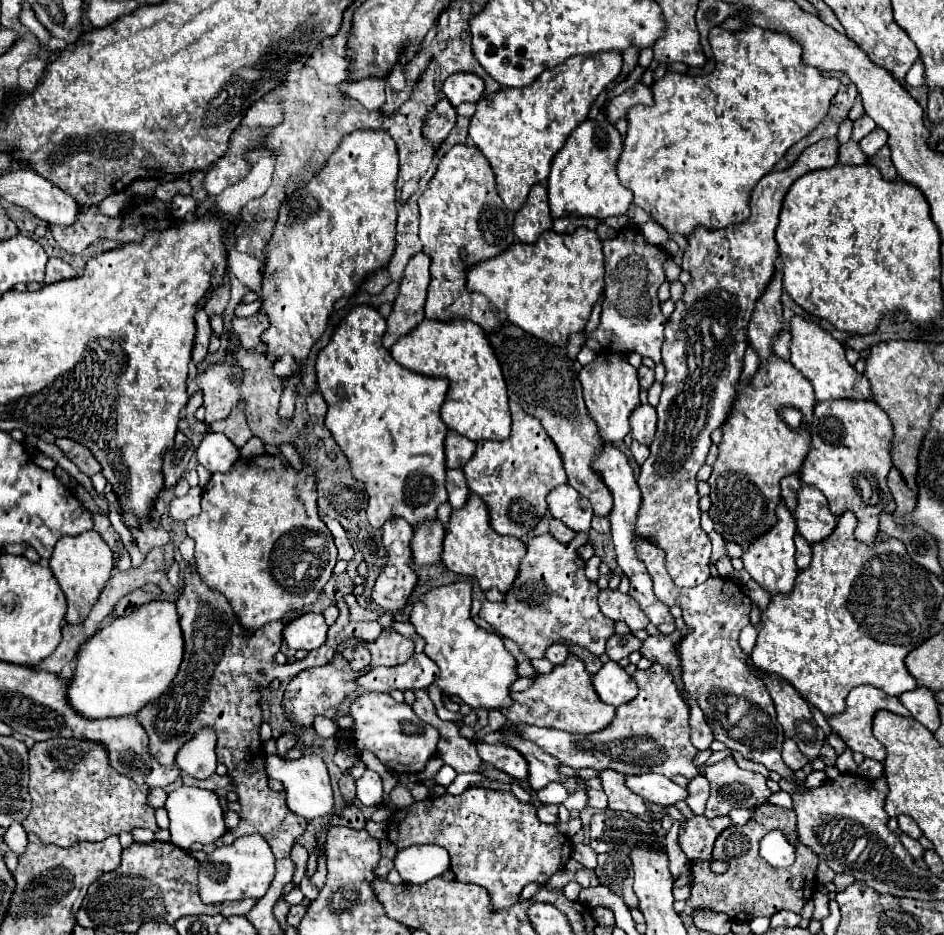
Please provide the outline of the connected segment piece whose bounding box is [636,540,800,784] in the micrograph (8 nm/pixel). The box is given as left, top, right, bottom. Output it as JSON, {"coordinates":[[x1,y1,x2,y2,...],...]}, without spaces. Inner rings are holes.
{"coordinates":[[642,540,642,544,636,542,636,556,644,562,648,574,652,576,656,598,664,604,680,606,684,622,692,628,692,632,680,642,682,680,686,692,698,700,702,712,706,714,714,738,726,744,726,748,740,752,744,758,778,772,784,780,800,784,794,772,780,758,784,734,776,724,772,698,768,696,764,682,746,670,746,654,738,644,742,626,750,624,748,614,752,600,728,578,708,578,696,588,676,588,672,580,668,580,668,572,664,572,664,552,646,540],[726,694,734,694,740,700,722,700],[710,696,718,696,714,700,718,704,712,704]]}

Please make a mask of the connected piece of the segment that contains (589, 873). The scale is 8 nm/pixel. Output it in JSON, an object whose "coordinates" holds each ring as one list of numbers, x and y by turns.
{"coordinates":[[582,868,578,872,574,872,572,876,574,882,578,882,582,888,590,888,590,886,598,886,598,878,594,874,594,870,588,870,588,868]]}

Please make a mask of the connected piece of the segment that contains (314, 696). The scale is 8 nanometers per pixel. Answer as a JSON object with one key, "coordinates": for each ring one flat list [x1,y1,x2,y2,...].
{"coordinates":[[344,642,336,650,336,654,332,658,332,664,324,664,324,666,318,666,318,668,302,670,286,686,286,692,284,692,284,710,286,710,286,714,288,714,288,718,292,720,294,726,312,726,312,720,314,720,316,714,322,714,326,718,334,718,338,706,342,704,342,700,356,690,356,676,360,676,362,672,354,672,350,668,348,660,342,656,342,650,348,644,350,642]]}

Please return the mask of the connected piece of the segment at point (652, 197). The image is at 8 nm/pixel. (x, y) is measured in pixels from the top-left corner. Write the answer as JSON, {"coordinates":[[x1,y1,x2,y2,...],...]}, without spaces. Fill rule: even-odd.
{"coordinates":[[748,26,736,32,728,32,722,28,712,28,710,30,710,46,716,58,716,68,714,72,706,74,706,76,684,76,684,74,676,74,676,72,666,72,664,78,656,80,650,90,654,96,654,106,632,106,626,114,628,120,628,134,624,140,624,150,620,154,618,160,618,178,620,182,632,190,634,194,634,206,640,206,642,210,646,210,654,222,658,222,662,228,666,228,668,232,680,232,680,234,690,234,694,230,694,226,704,226,704,228,726,228,732,226,736,222,744,222,748,218,748,196,752,192,752,188,756,186,756,182,768,174,774,164,786,154,786,150,796,144,800,138,804,138,806,134,810,134,820,120,824,120,824,116,828,114,830,108,830,100,834,98,834,94,838,92,838,78,826,78,822,76,820,70,806,66,802,62,802,48,796,40,792,40,786,34,780,32,772,32,772,30,764,30,758,26]]}

